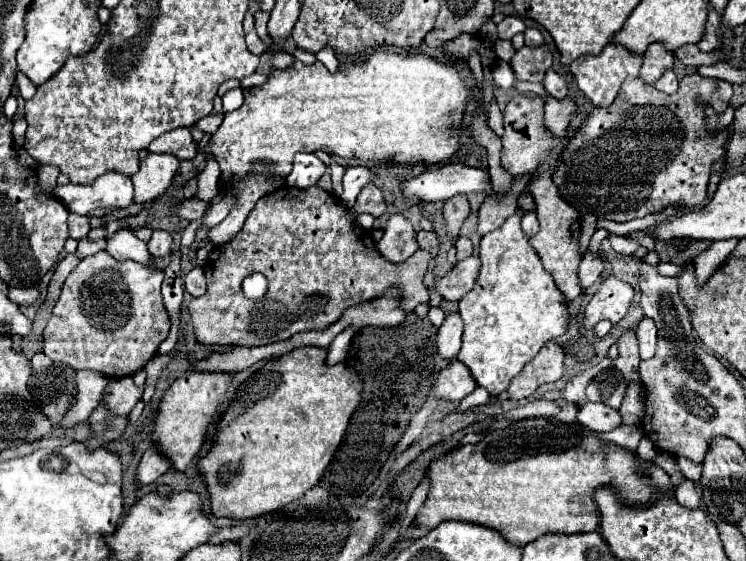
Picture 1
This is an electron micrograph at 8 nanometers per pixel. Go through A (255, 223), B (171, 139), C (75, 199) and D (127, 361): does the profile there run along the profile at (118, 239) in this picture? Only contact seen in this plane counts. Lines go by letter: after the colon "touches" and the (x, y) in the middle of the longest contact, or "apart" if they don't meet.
A: apart
B: apart
C: apart
D: touches (132, 260)

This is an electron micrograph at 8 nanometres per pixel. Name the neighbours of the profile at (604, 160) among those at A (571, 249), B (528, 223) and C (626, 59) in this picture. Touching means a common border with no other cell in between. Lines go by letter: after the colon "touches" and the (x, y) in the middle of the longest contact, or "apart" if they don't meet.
A: touches (562, 197)
B: apart
C: touches (617, 93)

